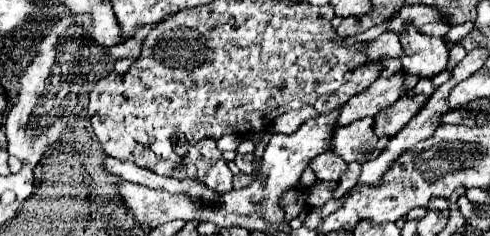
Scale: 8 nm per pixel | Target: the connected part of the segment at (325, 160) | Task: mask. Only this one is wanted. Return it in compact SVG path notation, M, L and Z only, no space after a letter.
M327 152L327 154L321 154L317 158L311 160L311 170L319 176L321 174L321 180L323 182L339 182L341 180L341 174L345 172L347 164L341 162L339 156Z

